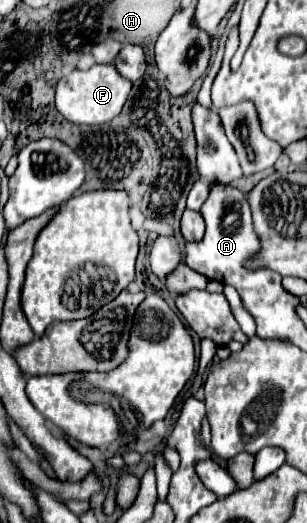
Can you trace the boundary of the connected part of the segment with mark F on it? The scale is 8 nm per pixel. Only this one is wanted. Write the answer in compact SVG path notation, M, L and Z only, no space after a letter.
M93 65L87 71L71 71L69 75L61 77L57 83L55 105L59 113L77 125L101 125L115 119L121 113L123 103L131 93L131 81L121 77L115 65Z

